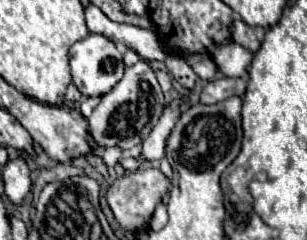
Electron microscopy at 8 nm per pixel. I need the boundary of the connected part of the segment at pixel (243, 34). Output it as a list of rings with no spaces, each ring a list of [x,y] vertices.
[[[234,19],[232,21],[232,41],[238,43],[238,45],[242,45],[242,47],[246,47],[246,49],[250,49],[252,53],[260,47],[260,41],[254,37],[252,27],[246,25],[240,19]]]

